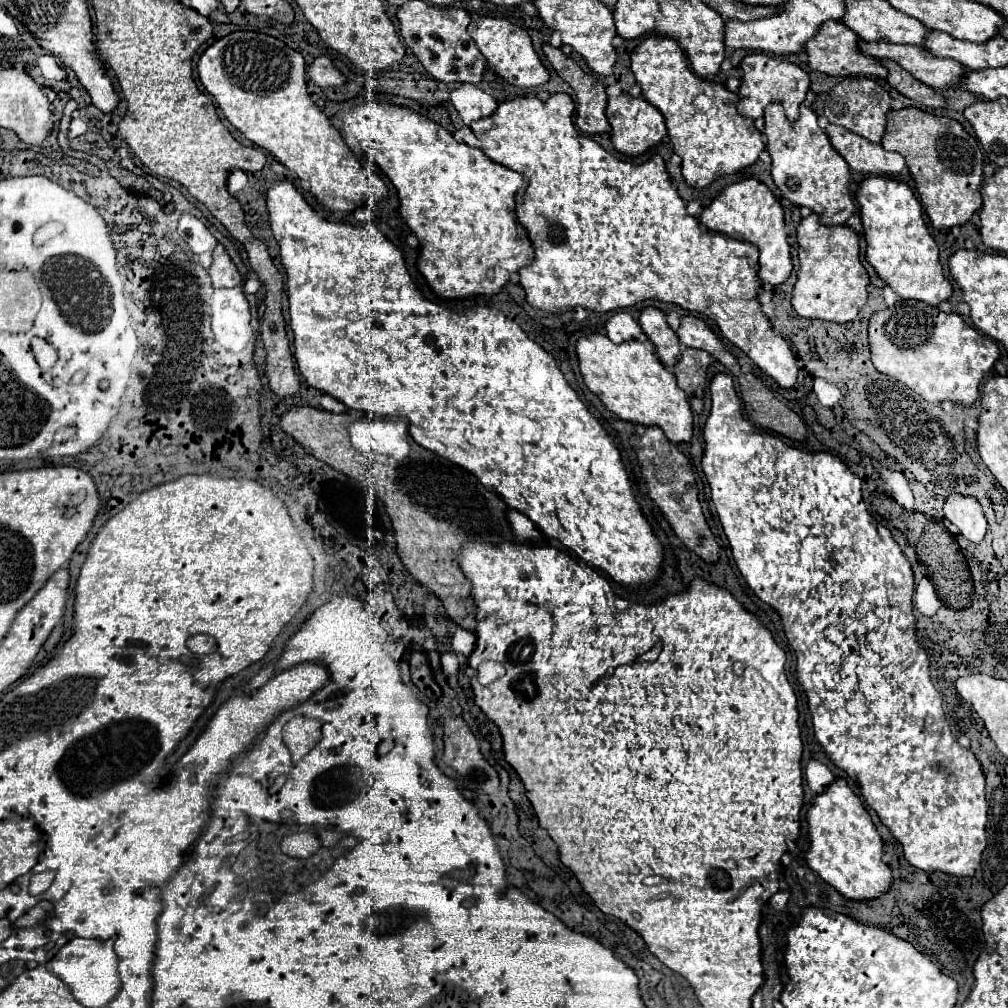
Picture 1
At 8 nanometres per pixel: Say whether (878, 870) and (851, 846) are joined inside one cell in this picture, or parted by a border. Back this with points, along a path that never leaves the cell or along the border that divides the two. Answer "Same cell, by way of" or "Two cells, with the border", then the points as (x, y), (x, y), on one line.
Same cell, by way of (862, 859)

